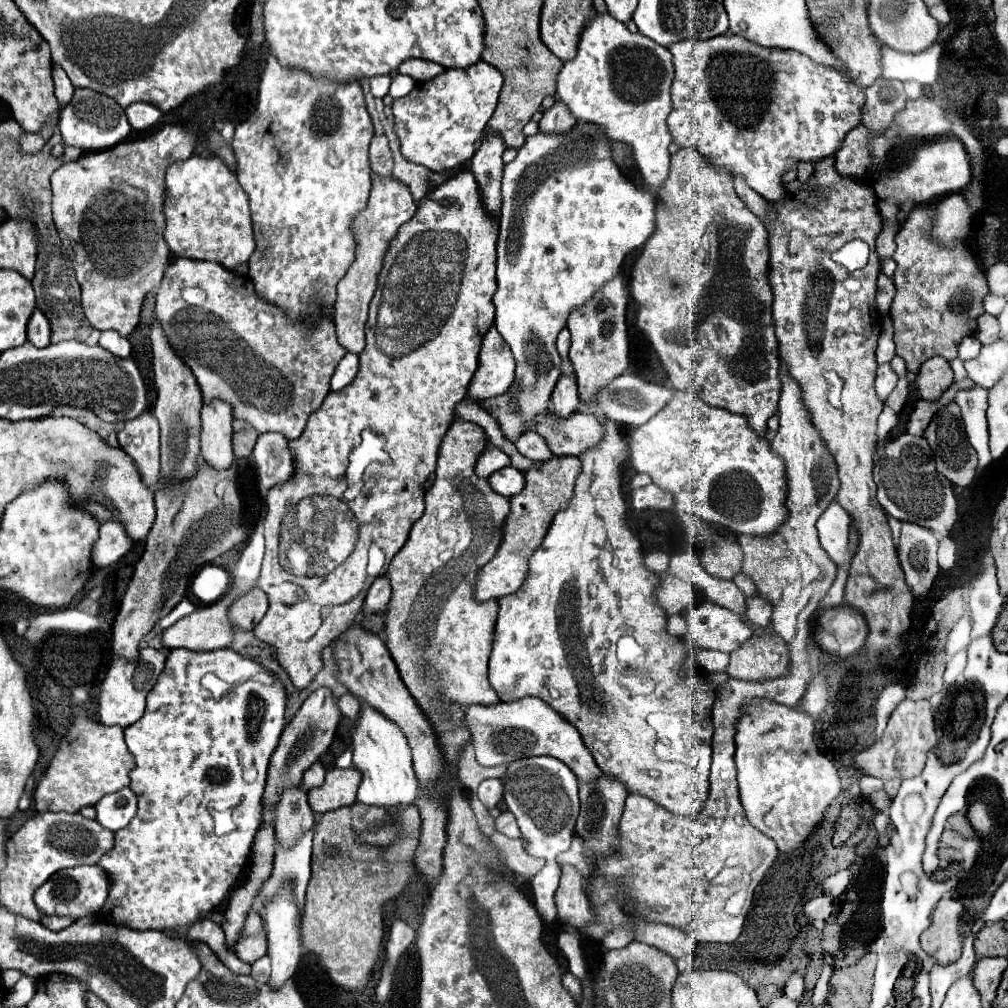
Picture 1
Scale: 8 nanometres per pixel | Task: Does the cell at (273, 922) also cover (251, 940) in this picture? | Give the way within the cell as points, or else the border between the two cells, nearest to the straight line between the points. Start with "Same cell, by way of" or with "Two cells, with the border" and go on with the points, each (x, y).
Two cells, with the border (260, 910), (261, 917), (263, 918), (264, 930), (266, 931), (266, 936), (268, 939), (267, 955)

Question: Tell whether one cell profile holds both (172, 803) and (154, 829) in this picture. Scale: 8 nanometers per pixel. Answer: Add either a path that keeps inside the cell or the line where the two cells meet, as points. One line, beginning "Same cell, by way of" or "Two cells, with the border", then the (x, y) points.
Same cell, by way of (166, 808), (168, 818)

